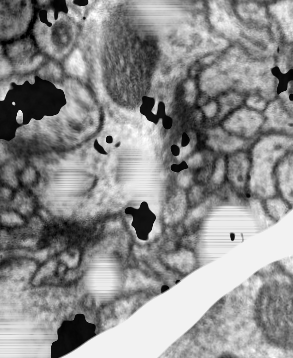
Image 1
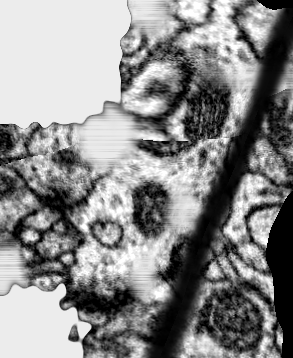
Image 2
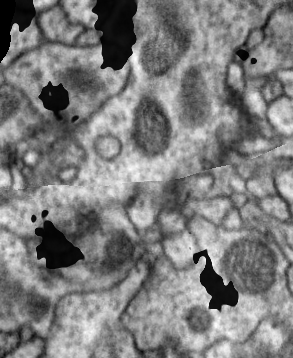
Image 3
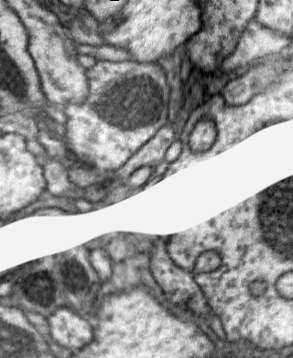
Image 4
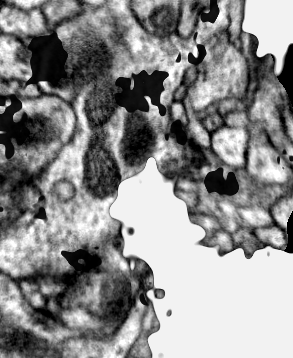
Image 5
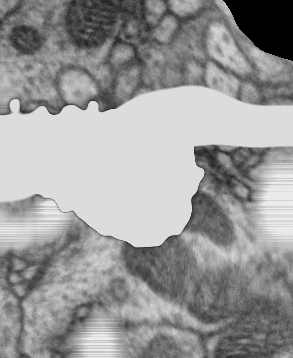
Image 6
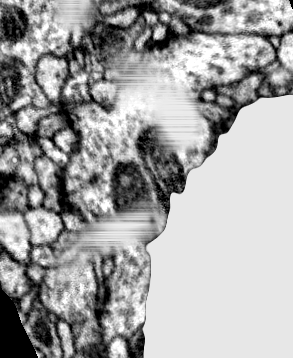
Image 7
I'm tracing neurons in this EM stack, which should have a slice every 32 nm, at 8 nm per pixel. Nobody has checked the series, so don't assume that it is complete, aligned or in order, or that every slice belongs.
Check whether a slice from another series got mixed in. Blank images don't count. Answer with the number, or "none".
4

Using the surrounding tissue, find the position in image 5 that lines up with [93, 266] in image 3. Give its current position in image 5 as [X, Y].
[90, 309]

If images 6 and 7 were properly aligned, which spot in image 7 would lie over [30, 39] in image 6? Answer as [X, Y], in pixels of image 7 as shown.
[13, 26]

